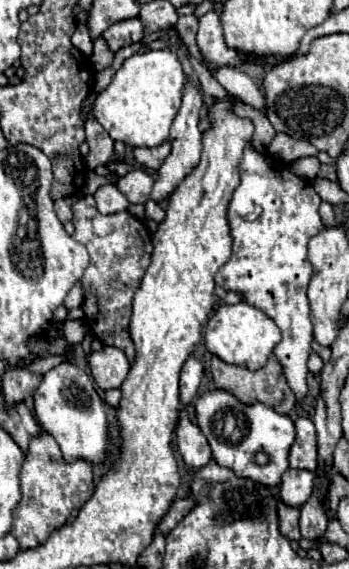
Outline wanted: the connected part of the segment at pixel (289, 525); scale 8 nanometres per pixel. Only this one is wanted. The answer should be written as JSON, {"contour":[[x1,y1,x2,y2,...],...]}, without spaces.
{"contour":[[279,503,279,527,287,539,301,539,299,533,299,509]]}

